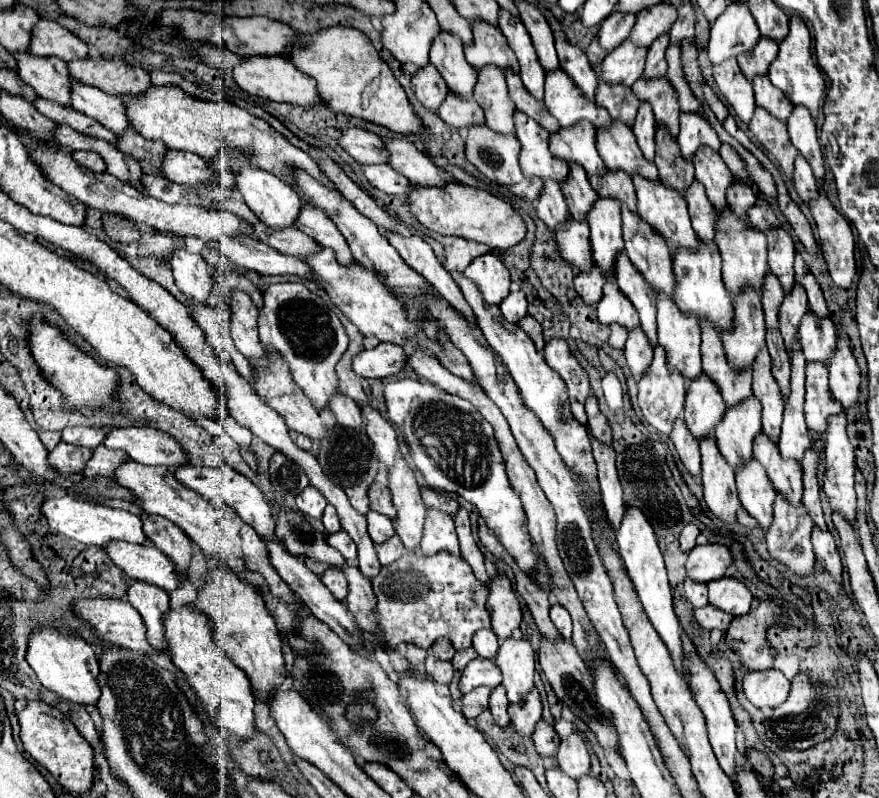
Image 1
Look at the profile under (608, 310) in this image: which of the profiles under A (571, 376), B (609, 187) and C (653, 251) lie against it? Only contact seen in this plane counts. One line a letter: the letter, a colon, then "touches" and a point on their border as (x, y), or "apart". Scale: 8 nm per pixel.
A: apart
B: apart
C: apart

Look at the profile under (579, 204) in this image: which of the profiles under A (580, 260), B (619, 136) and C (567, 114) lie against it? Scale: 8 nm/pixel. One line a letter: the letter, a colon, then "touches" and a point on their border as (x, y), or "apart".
A: touches (578, 219)
B: apart
C: apart

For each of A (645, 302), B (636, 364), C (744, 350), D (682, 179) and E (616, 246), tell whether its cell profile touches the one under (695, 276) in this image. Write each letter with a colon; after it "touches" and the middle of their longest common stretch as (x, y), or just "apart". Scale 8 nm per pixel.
A: apart
B: apart
C: touches (733, 317)
D: apart
E: apart

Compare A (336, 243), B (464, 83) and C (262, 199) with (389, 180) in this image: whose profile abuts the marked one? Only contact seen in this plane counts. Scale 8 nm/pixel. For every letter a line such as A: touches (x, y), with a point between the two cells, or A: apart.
A: apart
B: apart
C: apart

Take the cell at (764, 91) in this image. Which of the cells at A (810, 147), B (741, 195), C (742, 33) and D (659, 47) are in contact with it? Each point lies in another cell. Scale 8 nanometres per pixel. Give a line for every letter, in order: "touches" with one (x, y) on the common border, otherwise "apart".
A: touches (790, 113)
B: apart
C: apart
D: apart

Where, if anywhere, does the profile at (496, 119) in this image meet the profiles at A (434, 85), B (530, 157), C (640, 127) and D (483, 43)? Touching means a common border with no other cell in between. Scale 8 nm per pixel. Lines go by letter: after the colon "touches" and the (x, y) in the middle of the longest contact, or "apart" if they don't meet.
A: apart
B: touches (513, 121)
C: apart
D: touches (491, 65)

